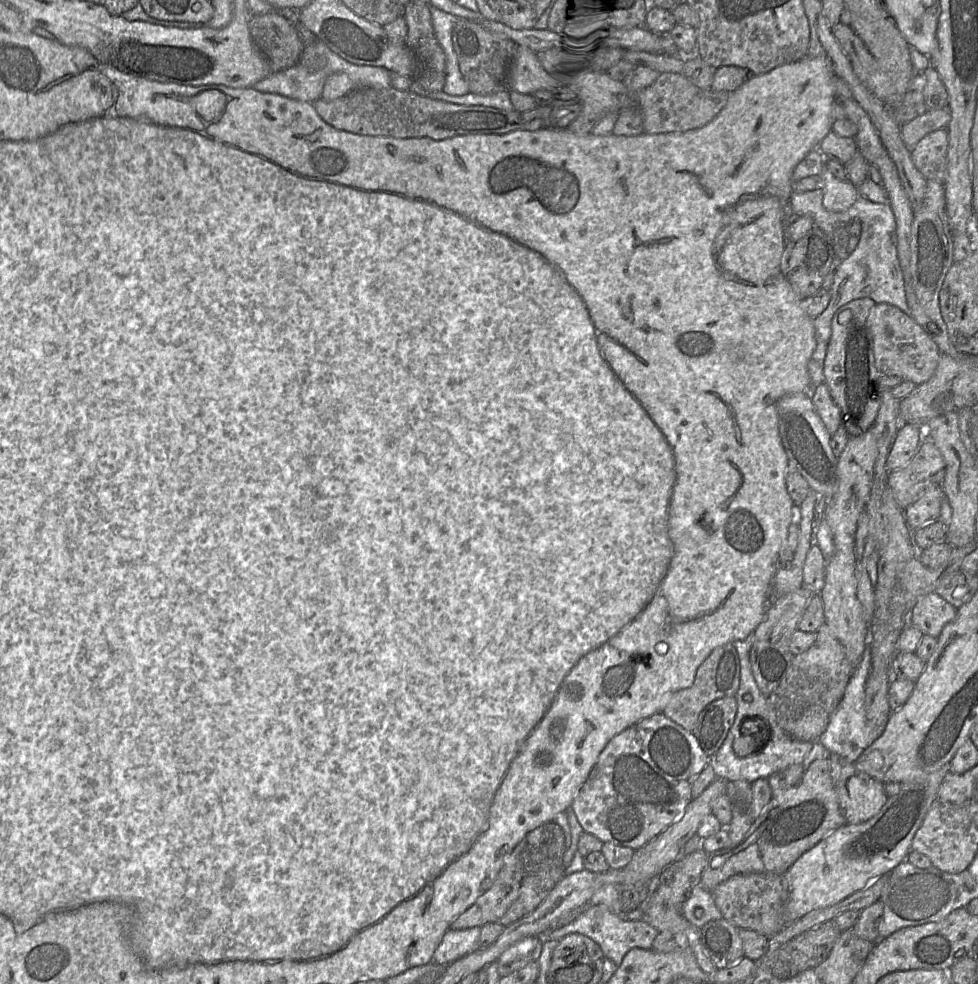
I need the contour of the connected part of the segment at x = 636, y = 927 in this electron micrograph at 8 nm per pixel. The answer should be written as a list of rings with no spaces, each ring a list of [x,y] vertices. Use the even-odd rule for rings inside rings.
[[[604,904],[588,905],[585,911],[574,921],[564,927],[549,931],[545,939],[560,941],[569,934],[582,934],[596,942],[605,954],[605,957],[612,960],[618,966],[621,965],[625,955],[633,948],[652,950],[652,944],[656,936],[660,933],[656,928],[643,921],[643,912],[641,909],[635,909],[626,916],[627,919],[621,919],[613,914],[609,907]]]

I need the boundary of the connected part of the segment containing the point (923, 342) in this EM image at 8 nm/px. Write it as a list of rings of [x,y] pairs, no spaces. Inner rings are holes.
[[[876,303],[870,310],[868,326],[872,333],[873,355],[880,375],[902,378],[920,385],[935,373],[941,353],[927,331],[911,316],[898,307],[887,303]]]

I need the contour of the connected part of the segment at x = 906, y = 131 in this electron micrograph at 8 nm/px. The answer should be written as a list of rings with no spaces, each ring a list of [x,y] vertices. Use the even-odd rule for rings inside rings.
[[[948,107],[927,110],[913,120],[901,125],[901,137],[905,145],[911,149],[927,134],[944,128],[949,124],[951,115]]]

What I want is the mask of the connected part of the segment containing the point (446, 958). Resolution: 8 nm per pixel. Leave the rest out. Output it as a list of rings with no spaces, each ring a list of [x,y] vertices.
[[[481,927],[449,929],[437,946],[432,962],[448,965],[480,949]]]

